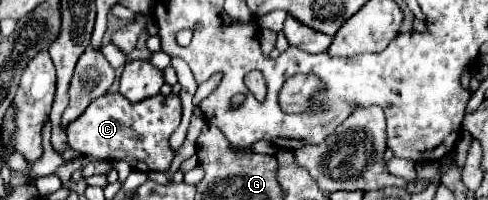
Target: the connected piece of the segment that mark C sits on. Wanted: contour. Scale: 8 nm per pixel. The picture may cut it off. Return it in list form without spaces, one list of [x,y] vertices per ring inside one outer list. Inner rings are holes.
[[[105,94],[91,102],[91,106],[67,126],[67,140],[73,150],[83,156],[95,156],[103,160],[127,160],[133,170],[139,172],[165,172],[173,160],[169,136],[181,124],[181,102],[177,94],[157,94],[153,98],[131,104],[121,96]]]

